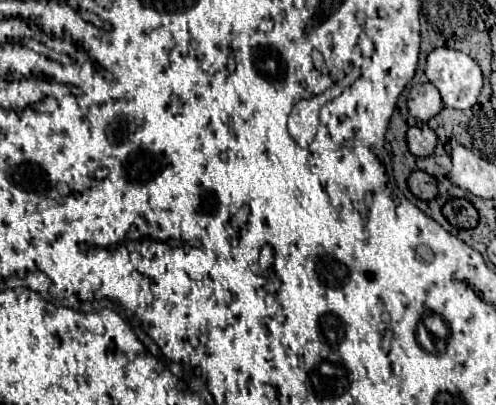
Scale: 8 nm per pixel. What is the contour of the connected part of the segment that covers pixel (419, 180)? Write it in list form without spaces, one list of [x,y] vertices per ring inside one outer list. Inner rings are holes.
[[[415,170],[409,178],[407,178],[407,186],[413,192],[413,196],[421,198],[421,200],[433,200],[437,196],[437,182],[433,176],[429,176],[427,172]]]

